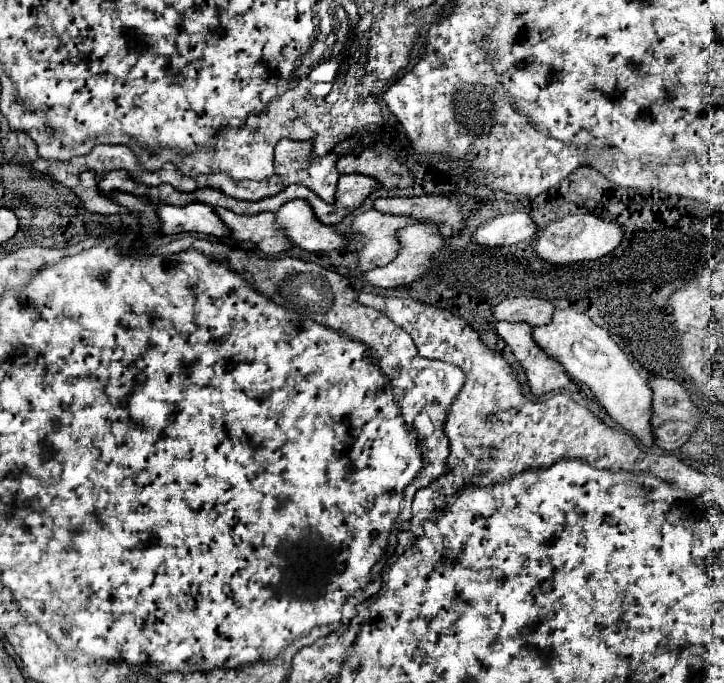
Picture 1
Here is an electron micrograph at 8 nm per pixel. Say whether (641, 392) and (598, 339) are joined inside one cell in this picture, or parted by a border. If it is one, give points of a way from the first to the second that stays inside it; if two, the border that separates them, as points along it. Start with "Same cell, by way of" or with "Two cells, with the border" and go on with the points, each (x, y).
Same cell, by way of (616, 362)

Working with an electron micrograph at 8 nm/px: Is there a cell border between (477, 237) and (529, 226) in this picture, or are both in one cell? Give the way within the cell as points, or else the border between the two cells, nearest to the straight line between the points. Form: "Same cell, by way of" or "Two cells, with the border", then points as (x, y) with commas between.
Same cell, by way of (504, 232)

